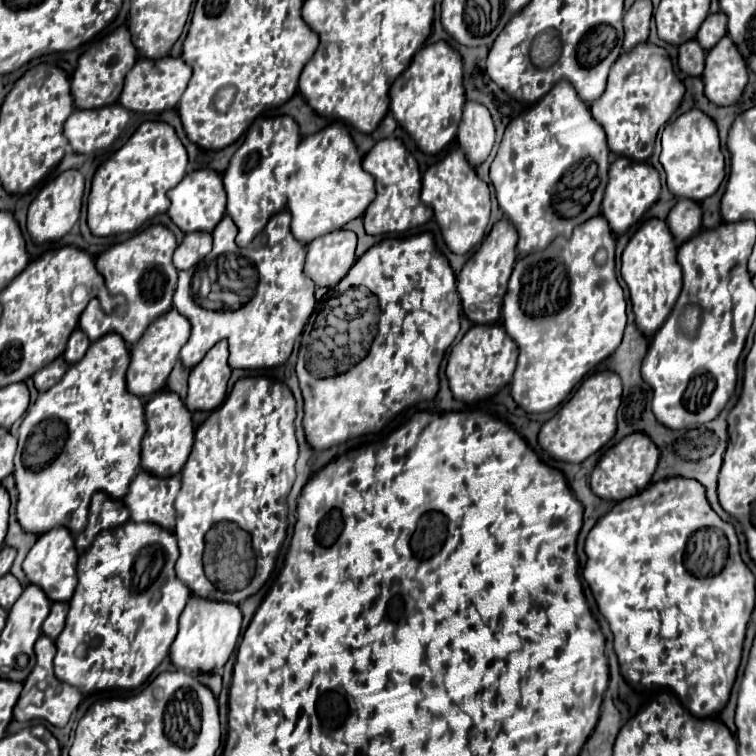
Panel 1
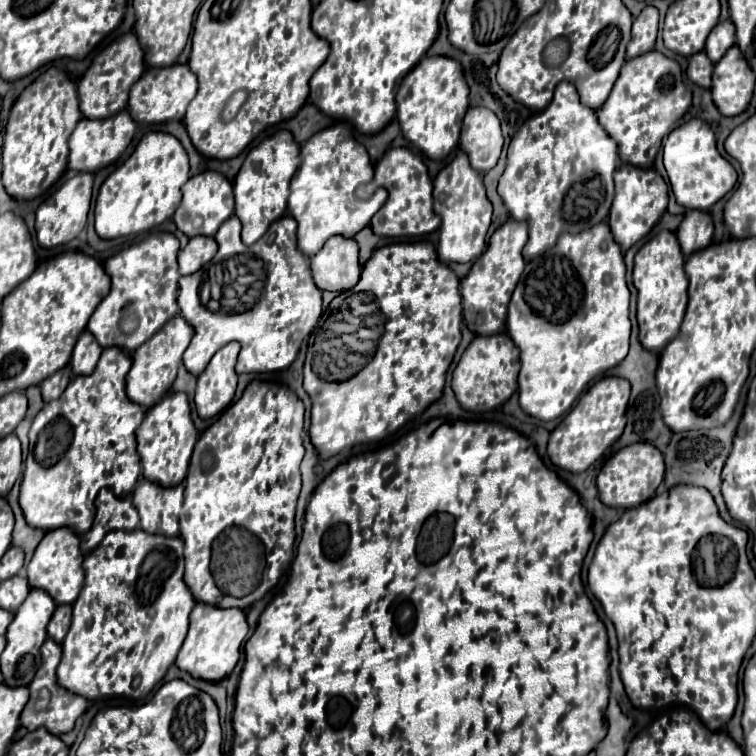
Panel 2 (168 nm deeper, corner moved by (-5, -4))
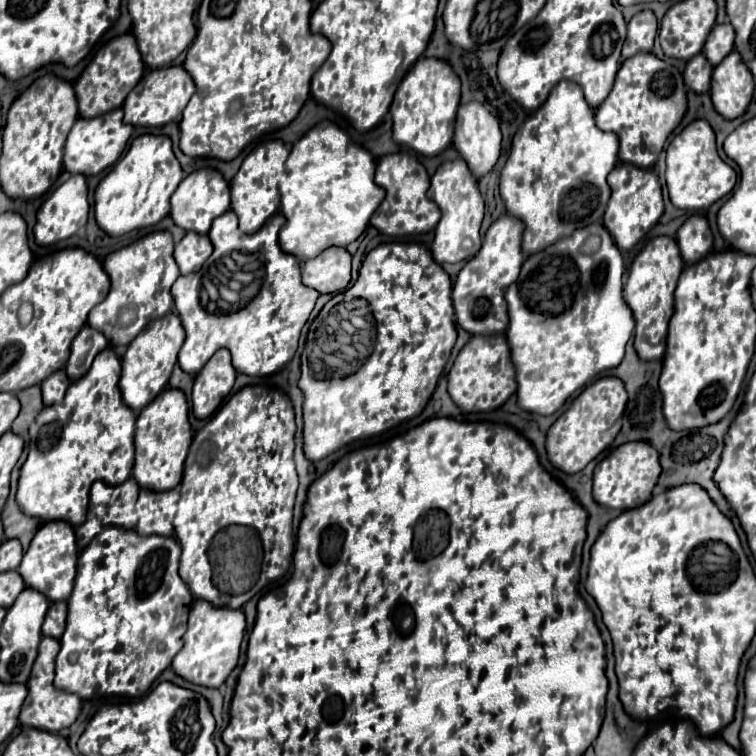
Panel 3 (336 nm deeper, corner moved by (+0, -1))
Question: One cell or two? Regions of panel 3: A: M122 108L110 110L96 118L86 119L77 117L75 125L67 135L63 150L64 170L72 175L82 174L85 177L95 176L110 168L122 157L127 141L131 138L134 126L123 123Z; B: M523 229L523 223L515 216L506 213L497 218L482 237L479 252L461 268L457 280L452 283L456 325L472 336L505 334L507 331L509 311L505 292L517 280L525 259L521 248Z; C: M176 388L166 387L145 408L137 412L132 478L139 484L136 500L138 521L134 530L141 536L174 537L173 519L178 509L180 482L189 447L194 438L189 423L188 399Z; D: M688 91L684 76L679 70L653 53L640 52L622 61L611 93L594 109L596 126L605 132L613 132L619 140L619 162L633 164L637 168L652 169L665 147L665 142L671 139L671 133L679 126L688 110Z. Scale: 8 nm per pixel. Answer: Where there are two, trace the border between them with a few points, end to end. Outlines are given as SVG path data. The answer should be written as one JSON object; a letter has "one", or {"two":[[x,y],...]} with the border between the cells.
{"A":"one","B":"one","C":{"two":[[178,486],[165,491],[152,491],[149,488],[140,489]]},"D":"one"}

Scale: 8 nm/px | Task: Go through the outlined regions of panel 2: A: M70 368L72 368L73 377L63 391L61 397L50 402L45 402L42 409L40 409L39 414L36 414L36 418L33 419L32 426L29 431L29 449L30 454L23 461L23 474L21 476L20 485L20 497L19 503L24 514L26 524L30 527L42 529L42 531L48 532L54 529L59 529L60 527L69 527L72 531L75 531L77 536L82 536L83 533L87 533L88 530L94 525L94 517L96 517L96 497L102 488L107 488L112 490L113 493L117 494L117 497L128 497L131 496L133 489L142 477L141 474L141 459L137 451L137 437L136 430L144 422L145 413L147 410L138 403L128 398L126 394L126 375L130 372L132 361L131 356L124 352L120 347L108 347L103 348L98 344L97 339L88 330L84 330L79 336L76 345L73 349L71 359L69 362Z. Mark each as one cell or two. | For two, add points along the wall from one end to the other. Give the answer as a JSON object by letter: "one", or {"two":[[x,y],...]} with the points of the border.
{"A":{"two":[[103,348],[91,372],[74,375]]}}

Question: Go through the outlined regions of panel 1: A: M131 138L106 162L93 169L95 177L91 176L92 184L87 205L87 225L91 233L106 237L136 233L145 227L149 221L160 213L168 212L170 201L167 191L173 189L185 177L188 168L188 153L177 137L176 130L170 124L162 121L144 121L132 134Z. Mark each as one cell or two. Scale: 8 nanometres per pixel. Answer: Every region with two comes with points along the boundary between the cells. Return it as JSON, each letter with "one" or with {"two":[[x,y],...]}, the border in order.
{"A":"one"}

